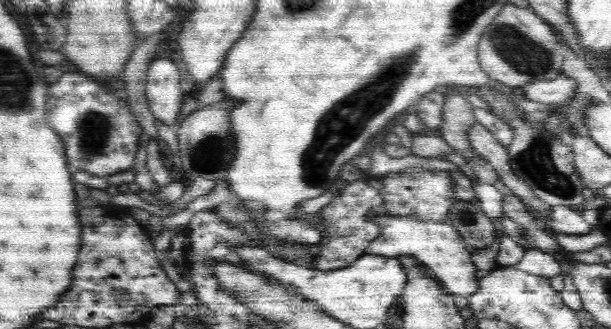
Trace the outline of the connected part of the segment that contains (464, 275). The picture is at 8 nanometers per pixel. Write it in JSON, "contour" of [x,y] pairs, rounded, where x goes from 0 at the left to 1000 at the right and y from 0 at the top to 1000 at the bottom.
{"contour":[[[615,650],[610,675],[622,690],[622,711],[602,739],[597,754],[599,769],[642,784],[651,784],[651,772],[668,772],[696,802],[740,894],[759,903],[776,894],[782,869],[781,851],[786,845],[777,836],[781,818],[773,799],[774,760],[735,672],[691,672],[674,653],[642,660]]]}

